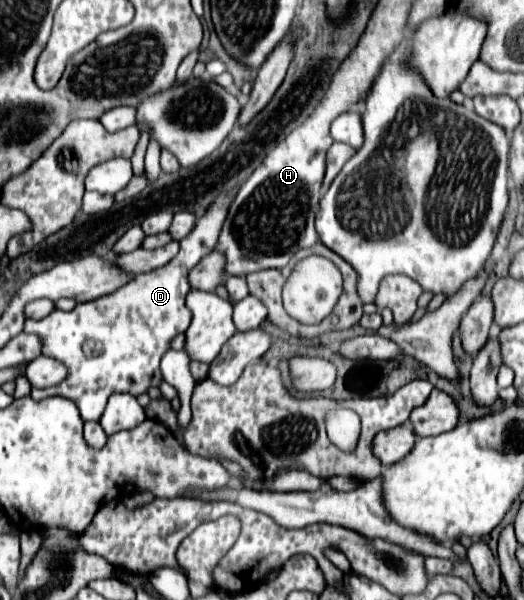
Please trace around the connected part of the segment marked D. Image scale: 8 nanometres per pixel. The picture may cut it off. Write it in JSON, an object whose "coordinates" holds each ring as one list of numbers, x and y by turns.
{"coordinates":[[238,186,212,200,204,214,196,218,192,232,180,240,178,256,166,266,156,268,154,272,138,274,136,280,128,282,124,288,118,288,108,296,76,304,70,312,56,310,42,320,26,320,24,332,44,338,42,354,68,366,68,378,58,386,45,389,32,387,30,396,34,400,64,396,78,406,82,420,96,422,100,420,110,394,128,392,138,396,144,394,148,386,158,386,162,382,160,358,170,348,170,340,178,332,186,332,192,320,184,304,190,290,188,272,214,250,236,192]]}

